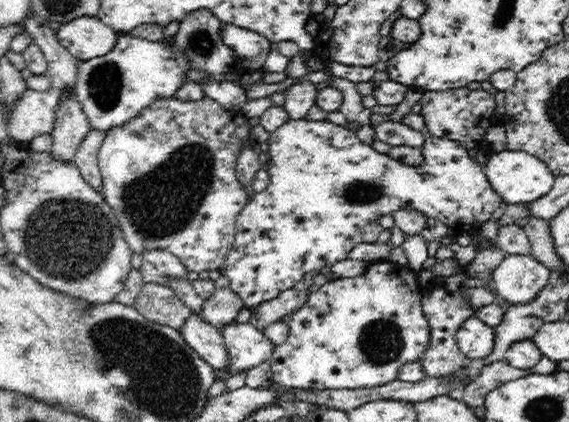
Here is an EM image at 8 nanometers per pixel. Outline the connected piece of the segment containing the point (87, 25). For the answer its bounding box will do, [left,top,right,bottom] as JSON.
[55,16,120,62]

